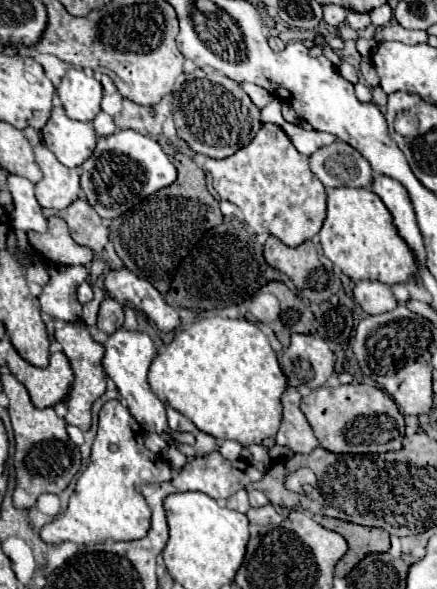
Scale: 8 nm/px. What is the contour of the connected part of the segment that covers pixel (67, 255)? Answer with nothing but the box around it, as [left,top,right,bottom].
[28,218,94,266]

